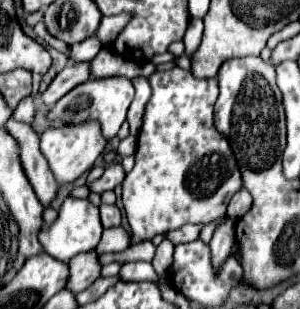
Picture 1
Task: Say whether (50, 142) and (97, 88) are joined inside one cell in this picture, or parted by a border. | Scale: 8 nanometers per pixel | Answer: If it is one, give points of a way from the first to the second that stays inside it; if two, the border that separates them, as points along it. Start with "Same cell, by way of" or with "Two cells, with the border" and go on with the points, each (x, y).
Two cells, with the border (54, 124), (72, 125), (88, 123), (92, 120), (98, 121), (103, 137), (108, 142)

